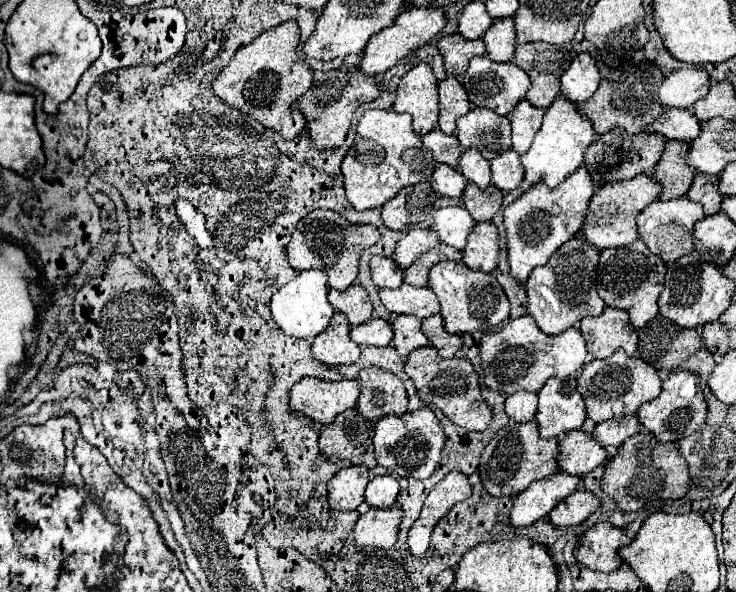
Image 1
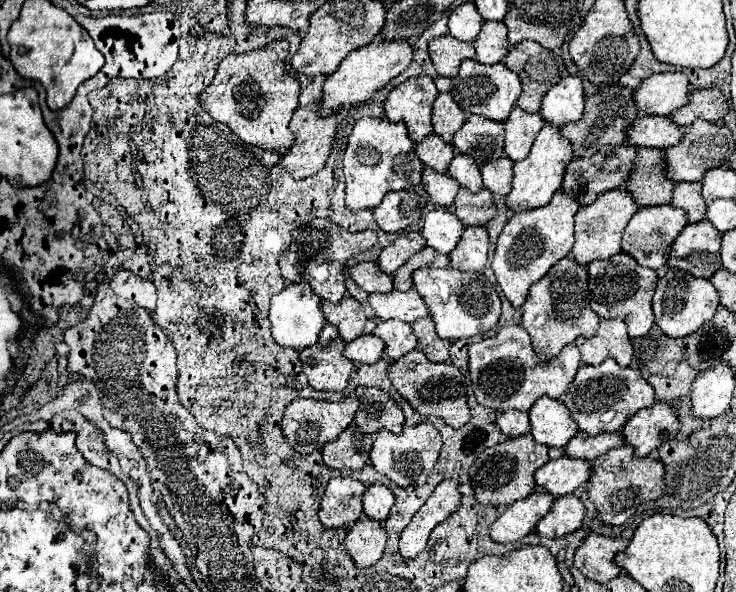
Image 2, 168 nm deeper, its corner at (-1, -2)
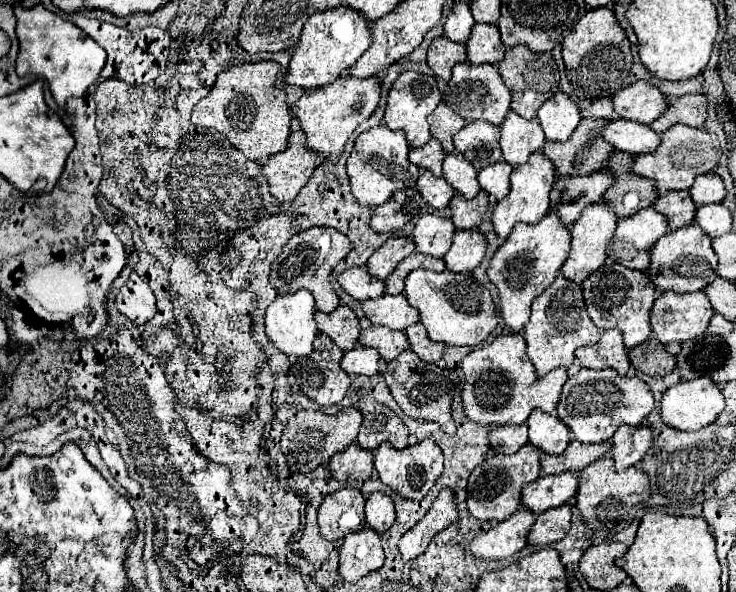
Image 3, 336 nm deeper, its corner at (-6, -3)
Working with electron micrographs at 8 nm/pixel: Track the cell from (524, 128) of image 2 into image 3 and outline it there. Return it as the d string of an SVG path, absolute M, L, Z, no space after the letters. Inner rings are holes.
M509 110L501 128L501 152L503 160L513 168L523 164L529 154L545 144L545 134L537 120L521 118L517 112Z

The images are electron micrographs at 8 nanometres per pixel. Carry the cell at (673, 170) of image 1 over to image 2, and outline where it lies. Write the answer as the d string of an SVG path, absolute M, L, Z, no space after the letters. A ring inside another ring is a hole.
M638 149L632 171L626 181L626 191L638 207L664 205L672 199L672 181L664 181L664 165L660 165L662 149Z

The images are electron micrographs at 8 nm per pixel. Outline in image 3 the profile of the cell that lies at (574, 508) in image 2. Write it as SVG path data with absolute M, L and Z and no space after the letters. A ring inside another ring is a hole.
M563 504L557 510L541 512L535 520L535 526L529 532L529 538L527 538L529 544L547 546L565 538L571 528L571 516L573 516L573 510L569 504Z

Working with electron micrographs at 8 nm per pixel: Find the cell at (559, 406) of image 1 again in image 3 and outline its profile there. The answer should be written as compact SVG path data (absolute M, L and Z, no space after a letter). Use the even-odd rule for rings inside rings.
M533 410L529 420L529 442L547 454L563 454L571 442L567 426L553 414Z

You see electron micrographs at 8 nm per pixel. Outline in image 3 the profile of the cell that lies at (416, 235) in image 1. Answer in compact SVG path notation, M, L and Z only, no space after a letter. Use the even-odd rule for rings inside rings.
M395 236L395 238L389 238L367 262L367 270L379 278L379 280L385 280L393 268L403 260L407 258L411 252L415 250L413 246L413 238L411 236Z

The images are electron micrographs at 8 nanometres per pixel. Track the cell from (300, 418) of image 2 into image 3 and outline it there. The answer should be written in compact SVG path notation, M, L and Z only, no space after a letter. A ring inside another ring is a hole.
M351 406L337 414L325 414L321 410L299 410L293 418L289 418L287 426L283 428L281 450L293 456L295 470L309 472L315 470L319 464L327 464L329 458L341 452L345 446L355 442L361 426L361 412Z

